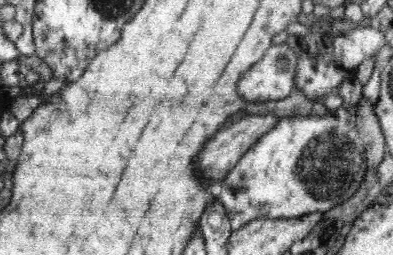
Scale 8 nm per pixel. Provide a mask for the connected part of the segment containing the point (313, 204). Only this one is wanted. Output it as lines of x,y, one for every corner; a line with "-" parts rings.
356,78
345,79
339,86
342,105
333,113
322,116
283,117
267,134
239,159
237,166
222,181
223,190
218,200
228,213
233,231
243,229
256,219
299,218
315,212
325,213
333,206
347,201
360,188
366,174
365,147
354,120
346,113
362,98
362,85

